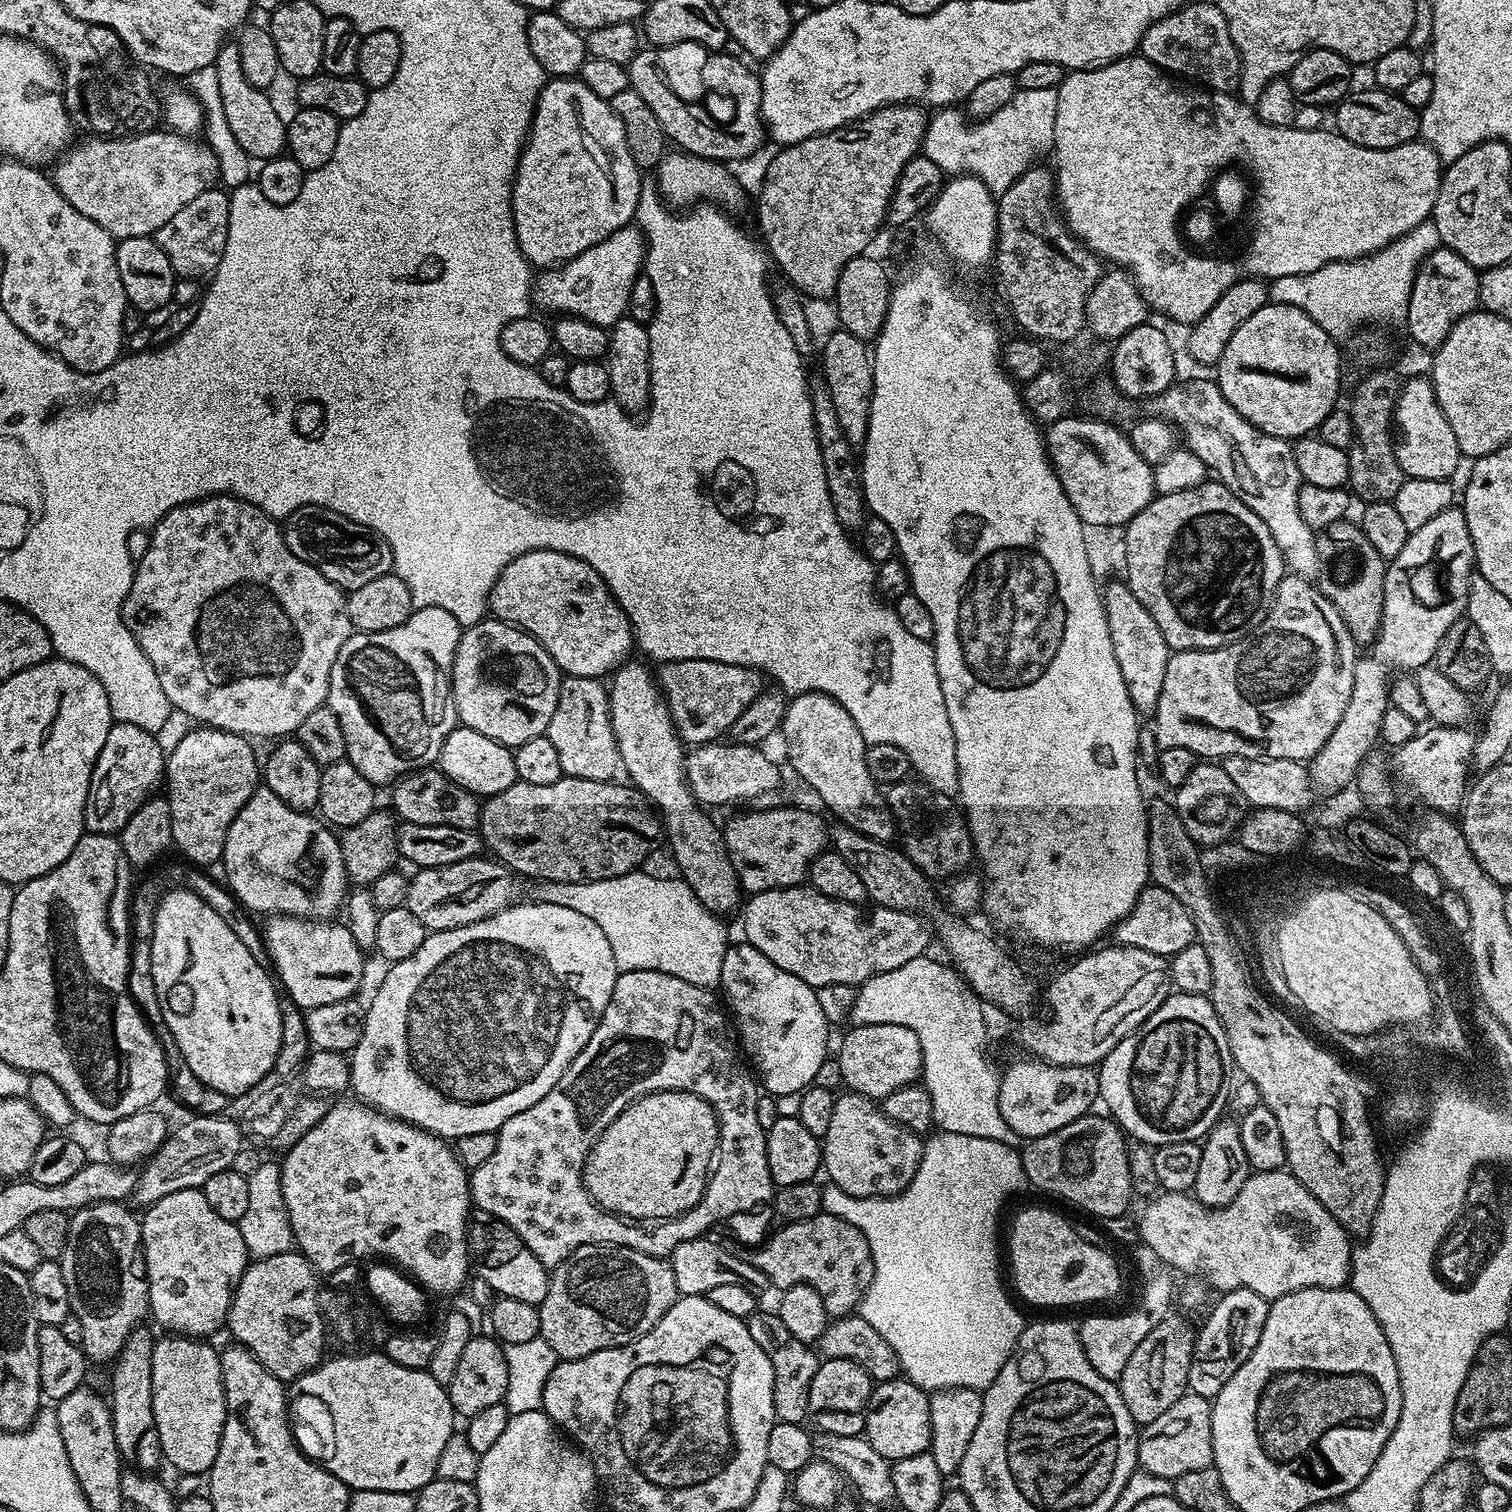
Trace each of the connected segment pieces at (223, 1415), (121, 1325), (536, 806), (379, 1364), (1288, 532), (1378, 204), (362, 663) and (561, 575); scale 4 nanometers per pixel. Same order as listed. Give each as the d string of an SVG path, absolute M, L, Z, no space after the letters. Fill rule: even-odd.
M164 1334L154 1343L152 1389L154 1390L154 1422L160 1439L160 1450L165 1461L186 1475L206 1474L218 1458L218 1446L222 1442L224 1423L228 1417L228 1403L224 1397L220 1352L212 1349L207 1339L179 1334Z
M102 1202L78 1208L68 1221L66 1246L60 1255L62 1278L66 1278L66 1290L70 1294L72 1315L82 1322L80 1349L93 1365L111 1365L126 1346L126 1338L149 1319L148 1271L144 1265L144 1250L140 1243L140 1220L124 1202Z
M564 776L558 782L553 782L550 786L530 786L529 784L514 783L506 790L502 790L502 794L494 794L487 797L483 801L480 810L480 823L478 831L485 849L488 848L493 857L505 868L513 873L521 872L524 876L529 876L529 881L549 880L550 882L582 882L583 880L601 880L602 878L618 878L627 872L635 872L641 867L644 859L656 848L661 847L662 841L665 839L666 833L661 817L655 808L649 804L648 799L642 795L631 783L623 782L590 782L586 778L574 778L573 776Z
M380 1350L364 1352L361 1356L336 1356L333 1360L331 1358L325 1359L306 1374L291 1381L290 1384L290 1423L292 1435L295 1436L300 1451L309 1460L315 1460L321 1468L334 1474L334 1478L338 1478L347 1488L358 1492L362 1490L390 1490L391 1492L415 1494L426 1487L431 1480L437 1479L438 1457L442 1454L446 1442L454 1434L452 1420L454 1421L454 1413L445 1385L434 1382L434 1378L425 1369L398 1366L398 1362L394 1362Z
M1215 379L1181 380L1174 382L1162 394L1152 397L1146 404L1147 415L1157 416L1159 420L1167 420L1173 425L1182 437L1183 447L1189 448L1198 458L1202 458L1205 469L1215 474L1220 483L1237 496L1243 504L1250 506L1262 522L1266 522L1266 530L1270 530L1270 538L1278 546L1278 550L1284 553L1284 563L1293 573L1308 574L1316 567L1316 538L1314 530L1302 522L1298 514L1298 490L1302 483L1300 471L1294 462L1292 454L1293 445L1289 441L1266 434L1258 430L1222 394L1219 384Z
M1133 54L1124 56L1121 60L1110 62L1101 68L1082 68L1069 71L1060 87L1056 89L1058 118L1054 118L1054 142L1052 143L1054 157L1056 156L1054 196L1057 201L1060 199L1061 209L1059 208L1059 211L1062 213L1067 231L1071 235L1073 232L1076 235L1073 237L1085 248L1095 252L1101 261L1108 263L1109 260L1109 265L1124 269L1136 281L1136 288L1153 313L1161 312L1161 317L1177 320L1188 325L1197 324L1210 310L1210 306L1214 306L1214 302L1218 302L1220 295L1230 286L1234 286L1234 282L1241 280L1242 273L1248 278L1259 278L1265 282L1271 282L1287 276L1310 274L1330 262L1358 260L1361 256L1369 256L1370 253L1385 248L1390 242L1394 242L1400 236L1405 236L1410 230L1414 230L1414 226L1425 223L1431 217L1432 207L1438 198L1438 190L1440 189L1442 165L1438 154L1429 144L1415 139L1402 146L1394 146L1386 150L1374 150L1366 146L1351 144L1335 130L1325 130L1324 128L1302 130L1295 126L1291 128L1270 126L1256 117L1255 107L1245 104L1233 93L1213 92L1203 86L1189 87L1192 89L1187 92L1186 89L1179 88L1175 82L1177 83L1169 73L1157 64L1152 64L1145 56ZM1220 164L1239 166L1251 172L1256 172L1256 185L1254 187L1258 190L1258 198L1252 210L1250 235L1247 237L1246 247L1243 249L1243 251L1245 250L1244 257L1240 260L1240 268L1244 272L1240 272L1235 259L1224 260L1221 264L1212 264L1211 258L1195 260L1194 254L1189 248L1180 248L1180 244L1176 244L1176 232L1172 232L1172 220L1176 220L1176 208L1180 208L1180 204L1184 204L1184 200L1188 200L1188 196L1192 196L1192 192L1196 192L1196 188L1200 188L1200 184L1209 184L1215 177Z
M426 606L417 608L412 616L402 622L402 626L394 626L394 630L382 630L381 632L357 632L353 631L352 636L338 652L338 658L334 662L334 670L330 670L330 686L328 687L328 698L326 707L338 718L338 726L342 726L342 734L346 738L346 750L344 755L349 764L353 764L371 784L377 786L391 785L400 779L401 776L408 776L412 772L419 772L422 768L431 768L439 761L442 742L458 726L456 719L456 703L452 697L452 663L458 650L458 642L461 634L460 623L450 614L450 610L442 610L438 606Z
M543 548L514 558L514 562L510 562L494 582L488 595L488 607L495 619L529 632L544 647L546 654L550 654L561 673L569 676L607 677L629 659L628 651L634 648L632 623L626 618L620 603L612 597L606 582L602 582L589 564L570 554Z

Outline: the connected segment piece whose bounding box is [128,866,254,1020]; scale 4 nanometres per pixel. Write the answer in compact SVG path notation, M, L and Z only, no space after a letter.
M189 867L189 872L185 874L180 868L172 868L165 876L160 876L157 880L144 880L140 884L140 888L136 888L134 895L140 899L140 904L130 904L130 924L140 924L140 933L136 936L140 940L140 948L130 948L130 959L136 963L136 972L128 972L128 993L132 995L132 1000L140 1008L140 1013L143 1014L145 1020L158 1020L162 1018L162 1006L158 1002L158 990L154 990L154 978L152 977L152 967L150 966L150 946L152 945L152 935L154 934L154 914L156 907L159 906L160 900L169 890L177 888L187 888L188 891L198 894L204 898L207 904L218 906L218 911L222 914L222 918L230 926L230 930L234 930L243 936L250 936L254 928L251 924L253 917L242 907L239 900L232 895L231 891L223 883L215 884L210 877L207 876L207 871L201 870L199 867Z

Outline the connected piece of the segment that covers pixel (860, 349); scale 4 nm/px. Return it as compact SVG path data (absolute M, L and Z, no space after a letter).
M835 330L828 336L824 349L820 352L820 364L824 367L822 379L828 387L830 399L838 414L838 423L842 426L842 434L853 446L863 445L868 433L870 410L872 409L872 356L865 341L854 338L854 334L843 330Z

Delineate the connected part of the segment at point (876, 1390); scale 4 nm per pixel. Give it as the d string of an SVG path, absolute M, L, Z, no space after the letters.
M897 1378L895 1380L882 1380L873 1387L868 1399L868 1410L864 1414L864 1431L862 1433L865 1440L882 1454L889 1462L911 1458L913 1454L922 1454L929 1451L932 1446L932 1431L930 1430L930 1402L929 1393L912 1383L907 1378Z

